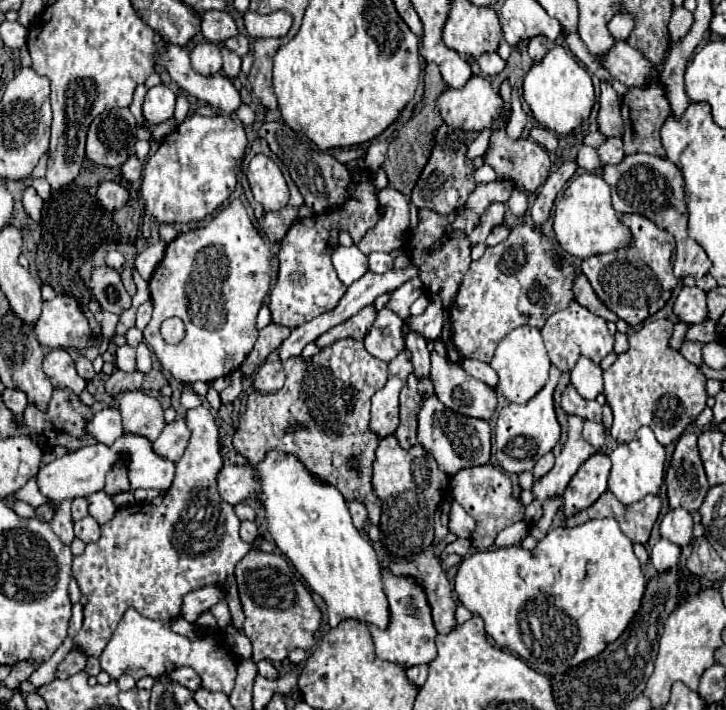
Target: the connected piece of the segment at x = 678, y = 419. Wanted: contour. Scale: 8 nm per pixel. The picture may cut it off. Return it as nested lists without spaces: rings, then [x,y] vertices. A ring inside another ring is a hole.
[[[666,318],[660,320],[648,320],[636,330],[634,334],[628,334],[628,352],[618,354],[616,362],[604,370],[604,394],[606,402],[610,404],[614,412],[614,424],[610,428],[610,436],[618,442],[630,442],[640,426],[650,426],[656,434],[658,442],[662,446],[668,446],[670,442],[676,442],[682,432],[698,418],[698,414],[706,408],[706,376],[698,366],[688,362],[678,350],[670,348],[670,336],[672,336],[672,322]]]

